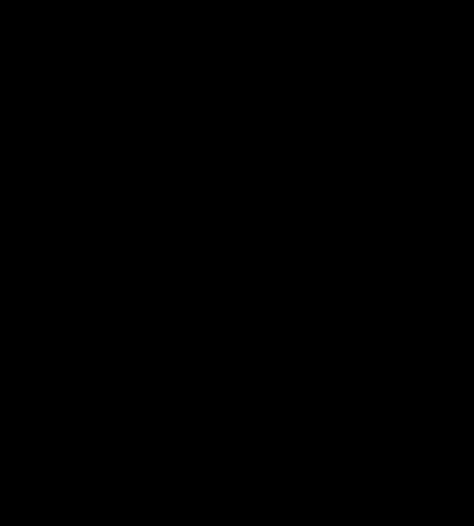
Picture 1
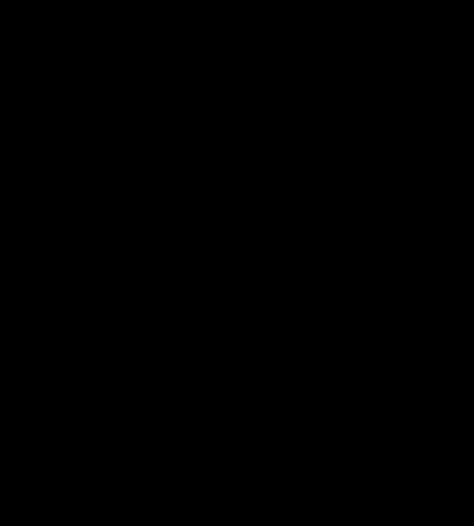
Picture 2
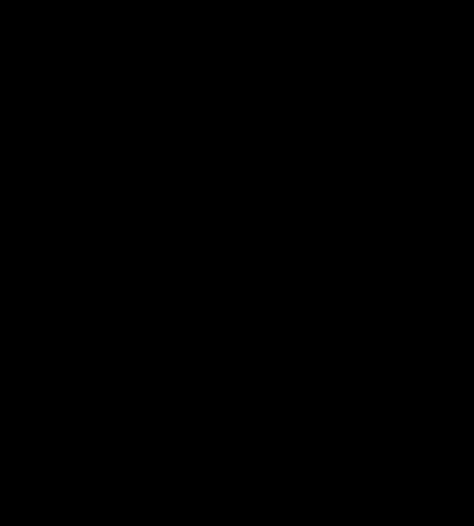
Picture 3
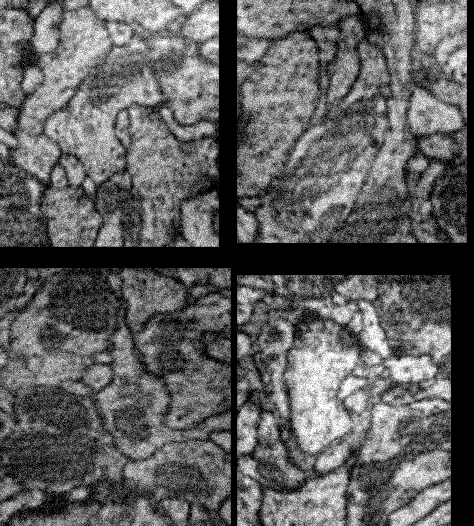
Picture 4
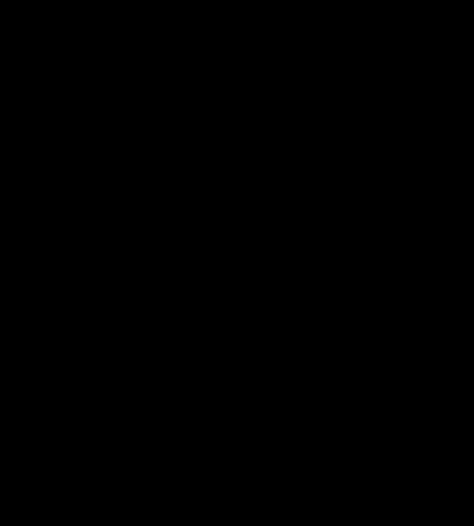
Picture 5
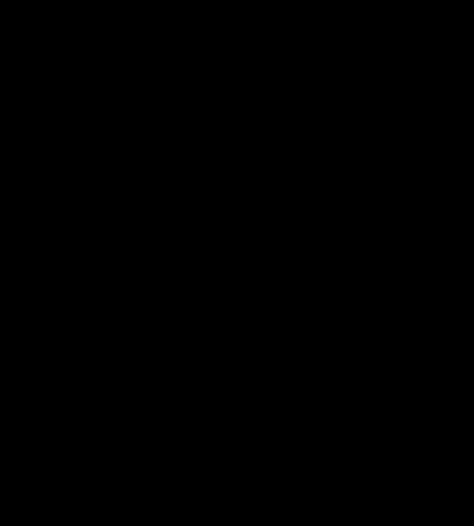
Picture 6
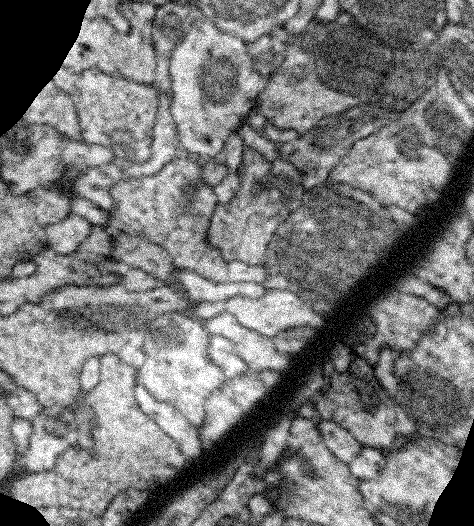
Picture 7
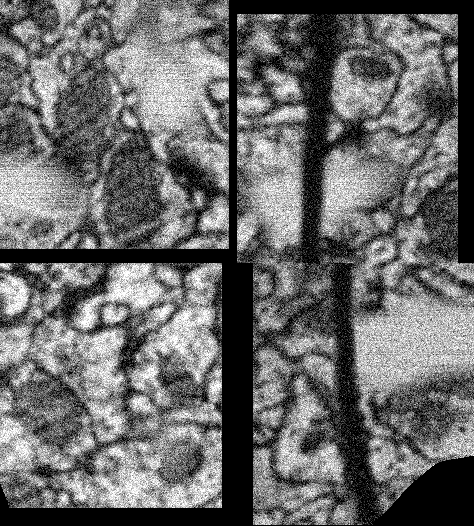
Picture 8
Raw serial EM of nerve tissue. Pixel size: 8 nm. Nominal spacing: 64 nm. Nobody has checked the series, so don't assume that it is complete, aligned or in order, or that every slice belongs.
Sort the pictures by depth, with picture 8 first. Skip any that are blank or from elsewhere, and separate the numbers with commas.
8, 7, 4

